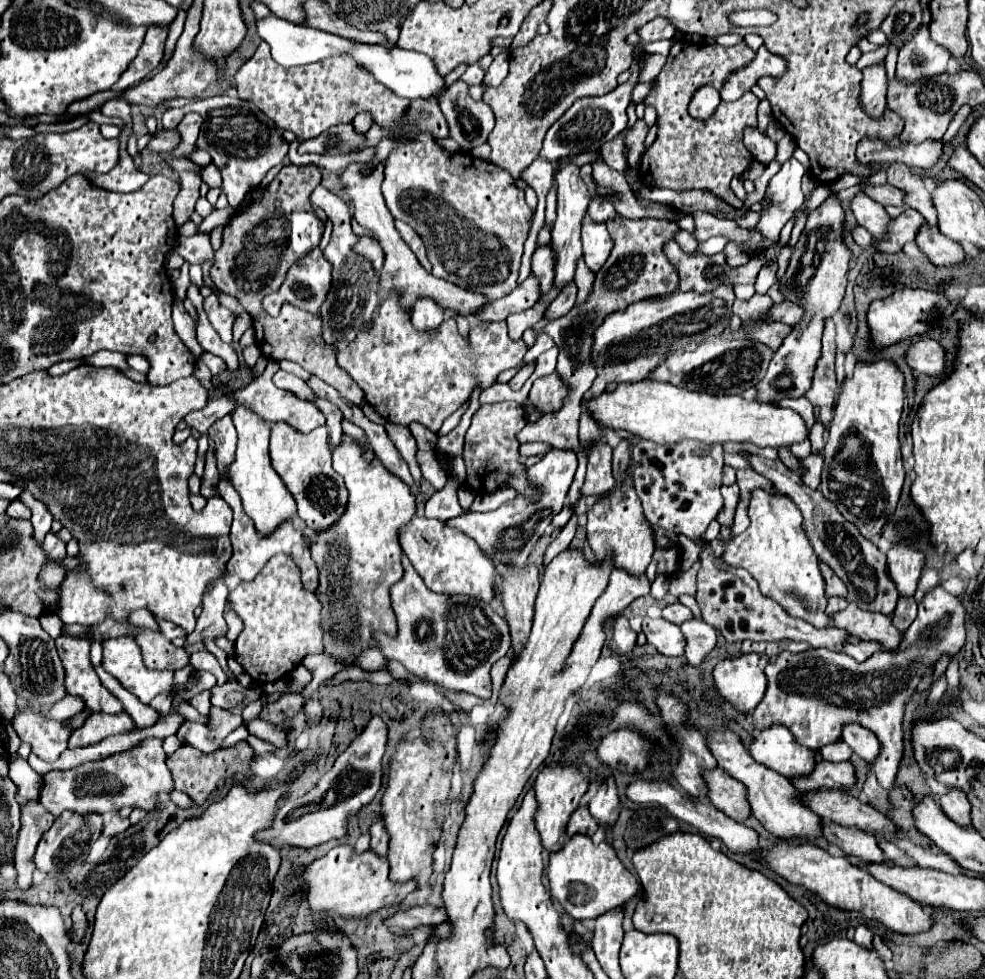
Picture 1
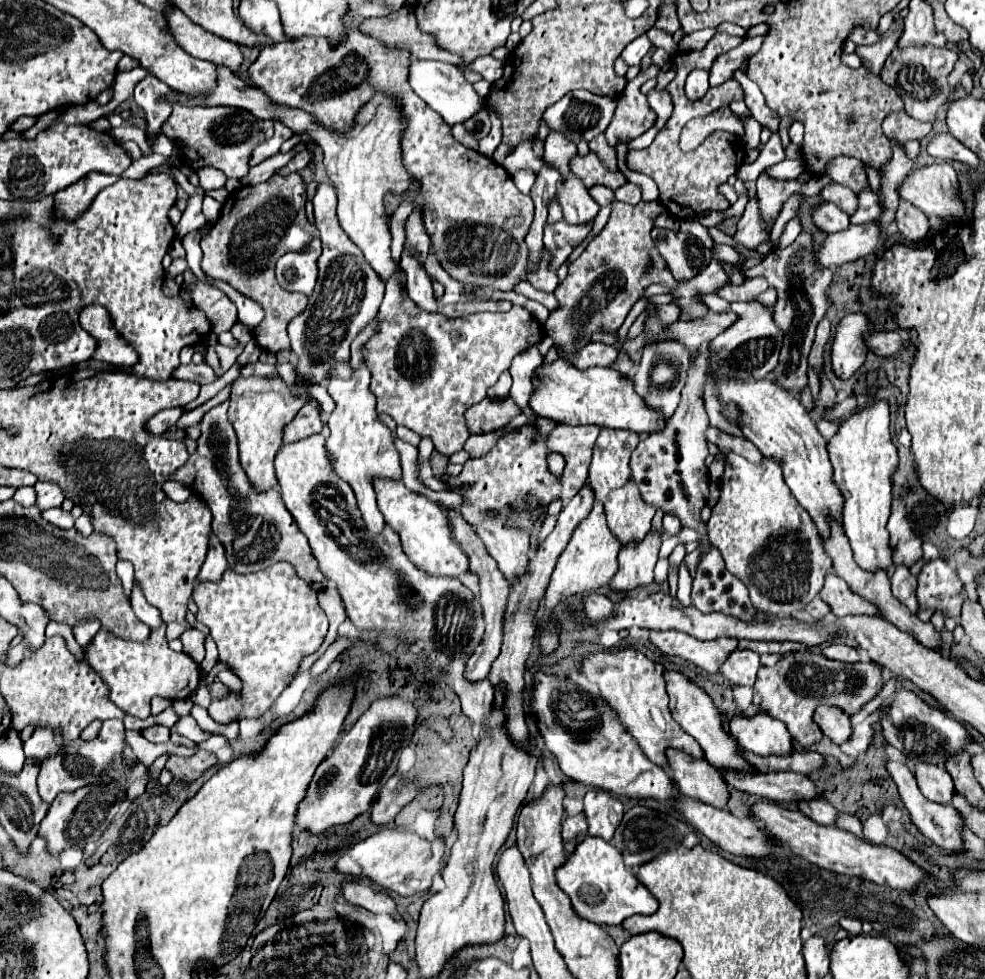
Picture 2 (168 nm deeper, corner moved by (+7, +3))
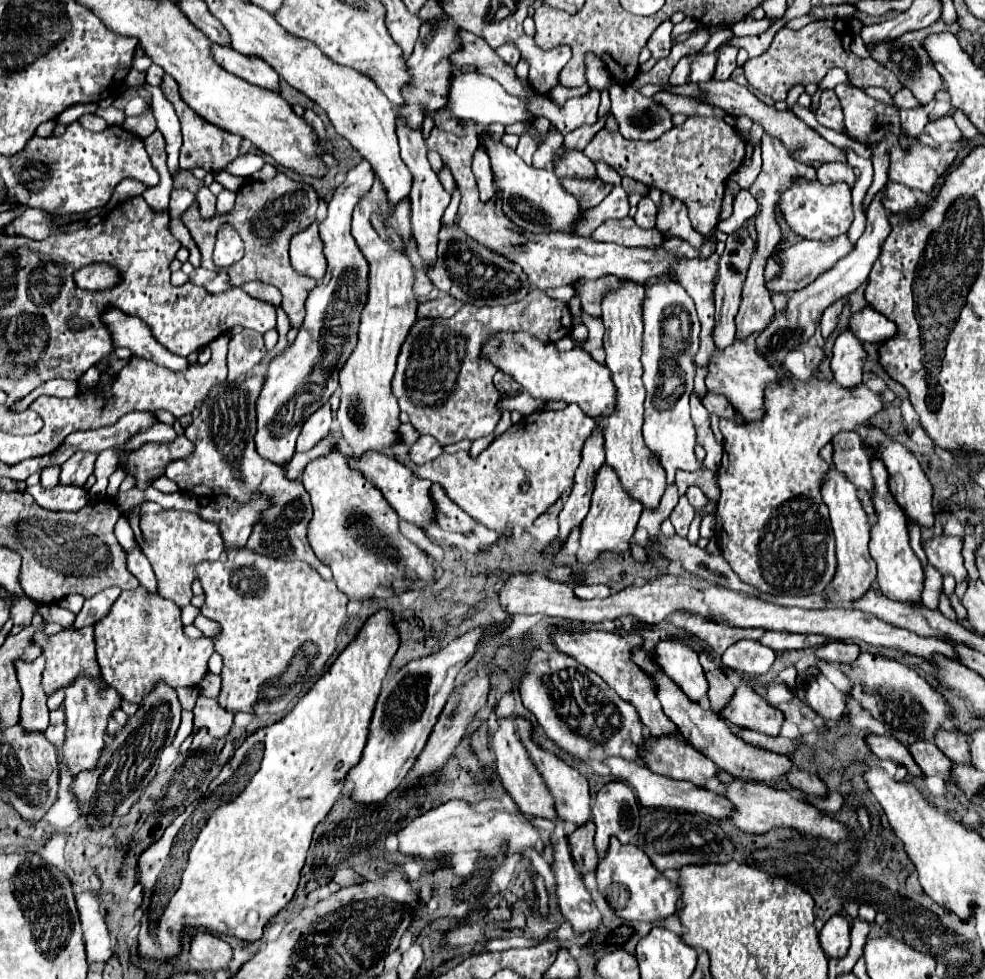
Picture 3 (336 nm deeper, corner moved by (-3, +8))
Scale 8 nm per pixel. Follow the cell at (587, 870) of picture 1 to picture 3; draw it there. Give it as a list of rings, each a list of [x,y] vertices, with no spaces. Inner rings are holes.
[[[610,837],[610,847],[604,857],[600,857],[596,867],[596,887],[606,897],[610,907],[624,921],[658,921],[668,917],[678,907],[680,893],[670,885],[670,881],[652,867],[650,859],[636,845],[622,845],[616,837]],[[676,895],[676,907],[674,907]]]

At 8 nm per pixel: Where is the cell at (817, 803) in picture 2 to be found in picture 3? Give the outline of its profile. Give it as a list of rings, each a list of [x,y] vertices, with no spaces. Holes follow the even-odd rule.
[[[794,767],[788,773],[786,779],[794,789],[798,789],[798,791],[802,791],[806,795],[814,795],[814,797],[820,797],[820,799],[824,799],[828,795],[828,787],[826,787],[826,783],[822,779],[818,779],[818,775],[812,775],[812,773],[806,773],[806,771]]]

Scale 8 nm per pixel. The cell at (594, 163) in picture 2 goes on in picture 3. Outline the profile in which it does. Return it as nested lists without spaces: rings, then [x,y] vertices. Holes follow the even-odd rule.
[[[688,117],[682,125],[672,127],[656,141],[628,141],[618,131],[610,133],[600,129],[584,149],[584,155],[592,163],[606,163],[622,177],[642,181],[648,187],[656,187],[670,197],[682,199],[688,207],[690,221],[696,231],[708,235],[720,217],[724,201],[724,185],[728,177],[744,163],[746,141],[736,127],[724,119]]]

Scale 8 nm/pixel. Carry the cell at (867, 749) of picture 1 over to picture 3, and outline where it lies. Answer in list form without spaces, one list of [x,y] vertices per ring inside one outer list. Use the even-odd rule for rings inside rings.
[[[824,675],[812,679],[806,691],[808,705],[826,721],[840,721],[846,711],[846,695],[838,691]]]

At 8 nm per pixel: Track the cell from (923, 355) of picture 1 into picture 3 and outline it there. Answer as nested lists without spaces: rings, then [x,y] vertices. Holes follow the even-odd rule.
[[[866,307],[860,315],[850,319],[850,329],[852,333],[856,333],[856,337],[860,341],[868,341],[868,343],[884,343],[892,337],[896,337],[896,325],[886,319],[884,315],[880,315],[878,311]]]

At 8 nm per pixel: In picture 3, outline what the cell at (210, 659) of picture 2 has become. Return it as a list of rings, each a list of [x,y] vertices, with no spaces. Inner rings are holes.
[[[198,615],[194,623],[198,623],[198,629],[202,631],[202,635],[208,637],[208,639],[212,639],[212,641],[214,641],[214,639],[218,637],[218,633],[220,633],[220,625],[218,625],[216,621],[204,617],[204,615]]]

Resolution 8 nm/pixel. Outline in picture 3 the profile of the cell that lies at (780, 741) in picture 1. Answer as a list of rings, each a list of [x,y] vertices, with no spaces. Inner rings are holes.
[[[740,685],[724,711],[724,717],[738,727],[748,727],[752,731],[778,737],[784,723],[784,713],[768,705],[760,695],[756,695],[748,685]]]

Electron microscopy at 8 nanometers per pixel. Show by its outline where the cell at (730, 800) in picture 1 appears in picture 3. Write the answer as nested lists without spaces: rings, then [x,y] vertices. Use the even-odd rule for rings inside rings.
[[[678,733],[664,735],[660,739],[650,737],[646,741],[646,749],[640,753],[640,759],[658,775],[690,781],[698,787],[706,787],[708,779],[718,777],[716,765],[690,747]]]

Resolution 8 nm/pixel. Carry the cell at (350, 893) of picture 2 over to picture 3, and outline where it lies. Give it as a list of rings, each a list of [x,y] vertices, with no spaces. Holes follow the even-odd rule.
[[[340,869],[340,871],[336,871],[336,875],[334,875],[334,881],[336,881],[340,887],[348,887],[348,885],[364,883],[366,879],[364,879],[362,875],[358,875],[354,869]]]

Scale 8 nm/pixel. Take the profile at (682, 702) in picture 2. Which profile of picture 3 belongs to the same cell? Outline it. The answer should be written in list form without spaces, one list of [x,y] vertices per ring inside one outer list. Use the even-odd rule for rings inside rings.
[[[660,641],[654,649],[656,663],[662,671],[688,695],[690,701],[700,703],[708,695],[708,681],[704,677],[698,655],[682,643]]]

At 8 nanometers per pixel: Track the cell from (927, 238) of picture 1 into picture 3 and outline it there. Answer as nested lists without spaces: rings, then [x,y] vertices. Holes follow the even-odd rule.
[[[888,183],[884,205],[890,213],[912,213],[918,207],[918,201],[908,187],[904,187],[900,183],[894,183],[890,187],[890,183]]]

